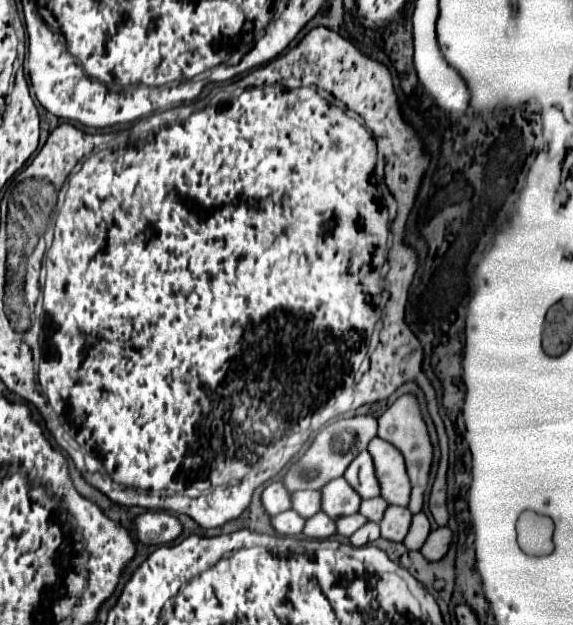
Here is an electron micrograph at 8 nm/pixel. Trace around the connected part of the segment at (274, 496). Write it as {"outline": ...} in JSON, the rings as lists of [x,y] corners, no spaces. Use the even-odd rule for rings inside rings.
{"outline":[[[274,481],[264,489],[262,503],[270,515],[278,515],[282,511],[292,509],[292,493],[284,487],[282,481]]]}

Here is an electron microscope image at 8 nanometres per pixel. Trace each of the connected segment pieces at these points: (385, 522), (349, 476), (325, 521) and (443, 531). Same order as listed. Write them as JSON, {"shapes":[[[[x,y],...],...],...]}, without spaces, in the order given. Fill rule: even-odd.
{"shapes":[[[[390,505],[390,509],[386,511],[386,517],[380,523],[382,537],[388,541],[404,541],[404,537],[408,535],[410,523],[412,523],[412,513],[408,507]]],[[[362,451],[350,463],[350,469],[346,469],[344,477],[346,477],[346,481],[350,481],[350,485],[354,489],[358,489],[360,497],[364,497],[364,499],[370,499],[370,497],[378,497],[380,495],[380,483],[376,479],[374,461],[372,461],[372,457],[370,457],[368,451]]],[[[324,511],[316,513],[314,517],[310,517],[306,521],[306,527],[304,527],[304,535],[306,537],[318,537],[318,539],[328,539],[332,535],[336,535],[336,519],[328,517]]],[[[440,527],[430,533],[424,549],[420,551],[428,561],[440,561],[448,553],[450,543],[452,543],[452,531],[448,527]]]]}

